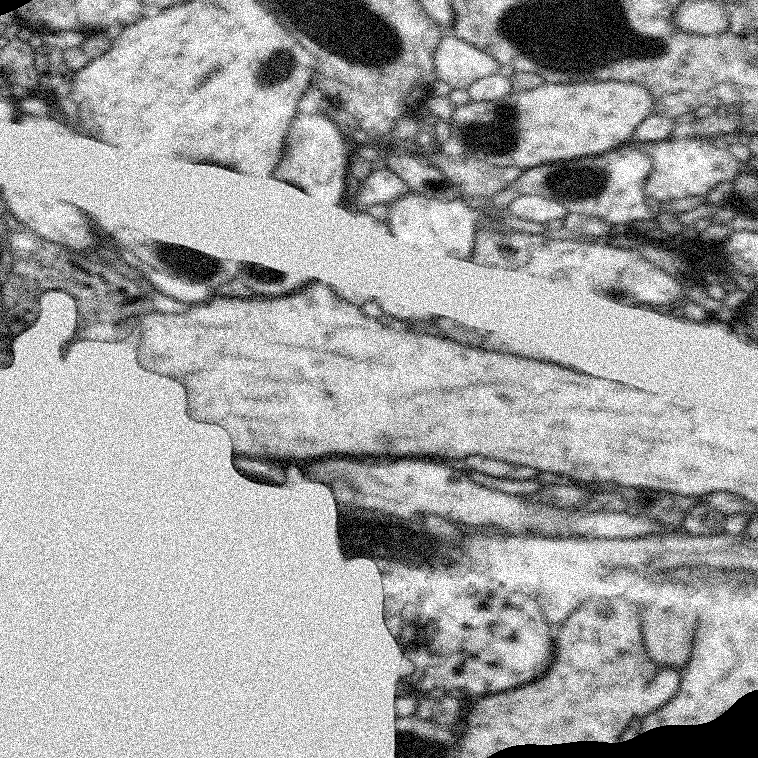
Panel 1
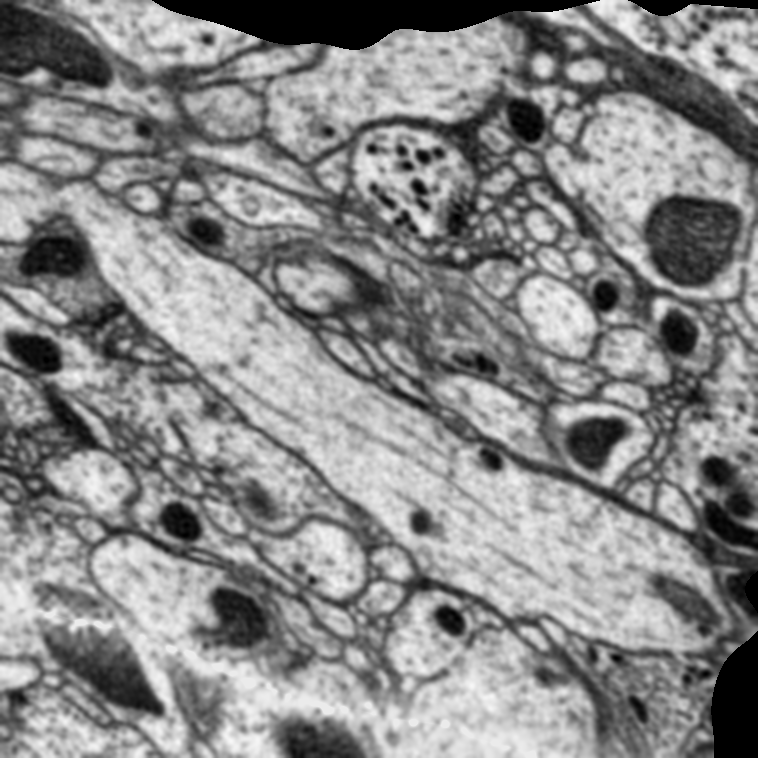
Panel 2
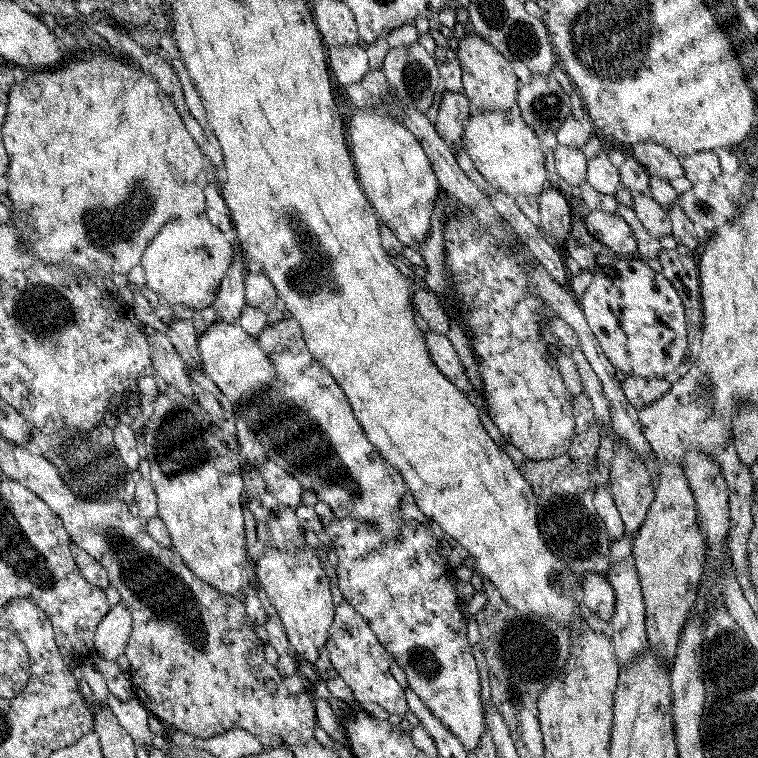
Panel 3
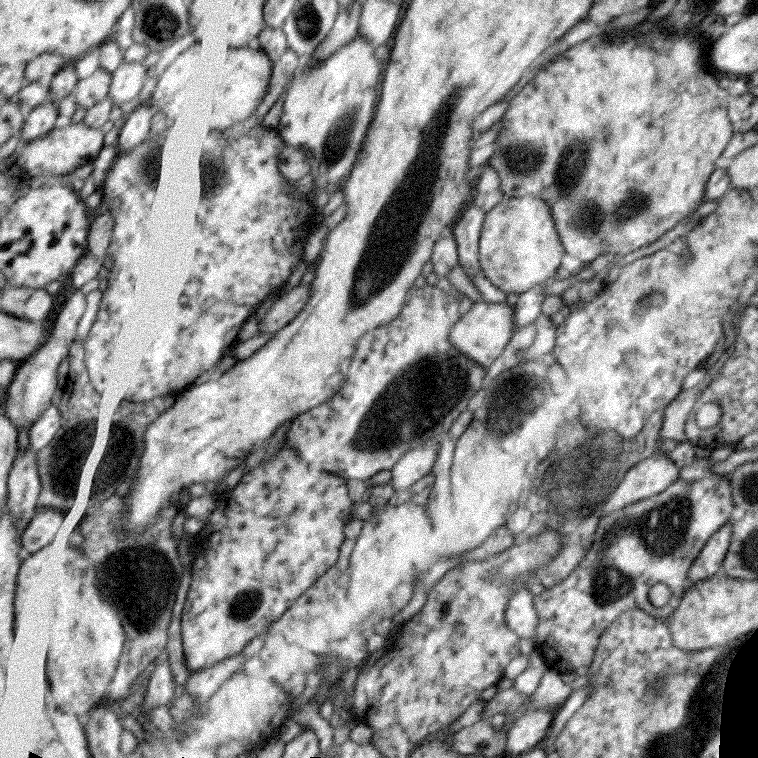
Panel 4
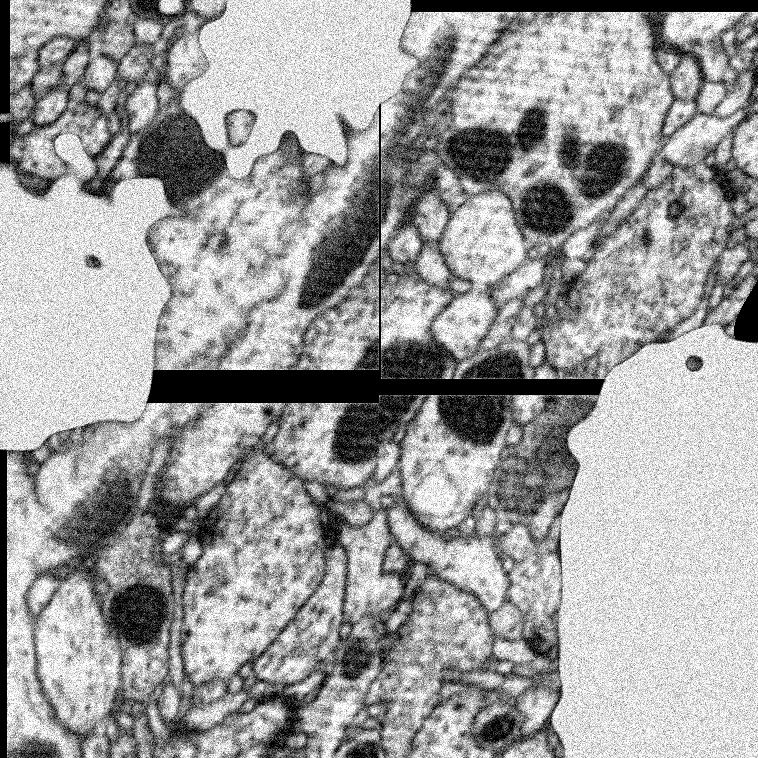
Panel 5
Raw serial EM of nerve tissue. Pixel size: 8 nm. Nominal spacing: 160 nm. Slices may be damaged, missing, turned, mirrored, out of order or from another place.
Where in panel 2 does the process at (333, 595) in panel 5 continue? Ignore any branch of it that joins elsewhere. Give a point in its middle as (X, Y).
(46, 419)

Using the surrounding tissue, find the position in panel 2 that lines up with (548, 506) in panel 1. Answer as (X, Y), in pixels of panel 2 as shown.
(308, 280)

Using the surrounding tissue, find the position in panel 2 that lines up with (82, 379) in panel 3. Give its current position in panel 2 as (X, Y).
(282, 721)

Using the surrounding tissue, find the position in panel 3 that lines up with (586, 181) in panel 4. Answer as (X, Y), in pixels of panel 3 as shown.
(129, 185)

